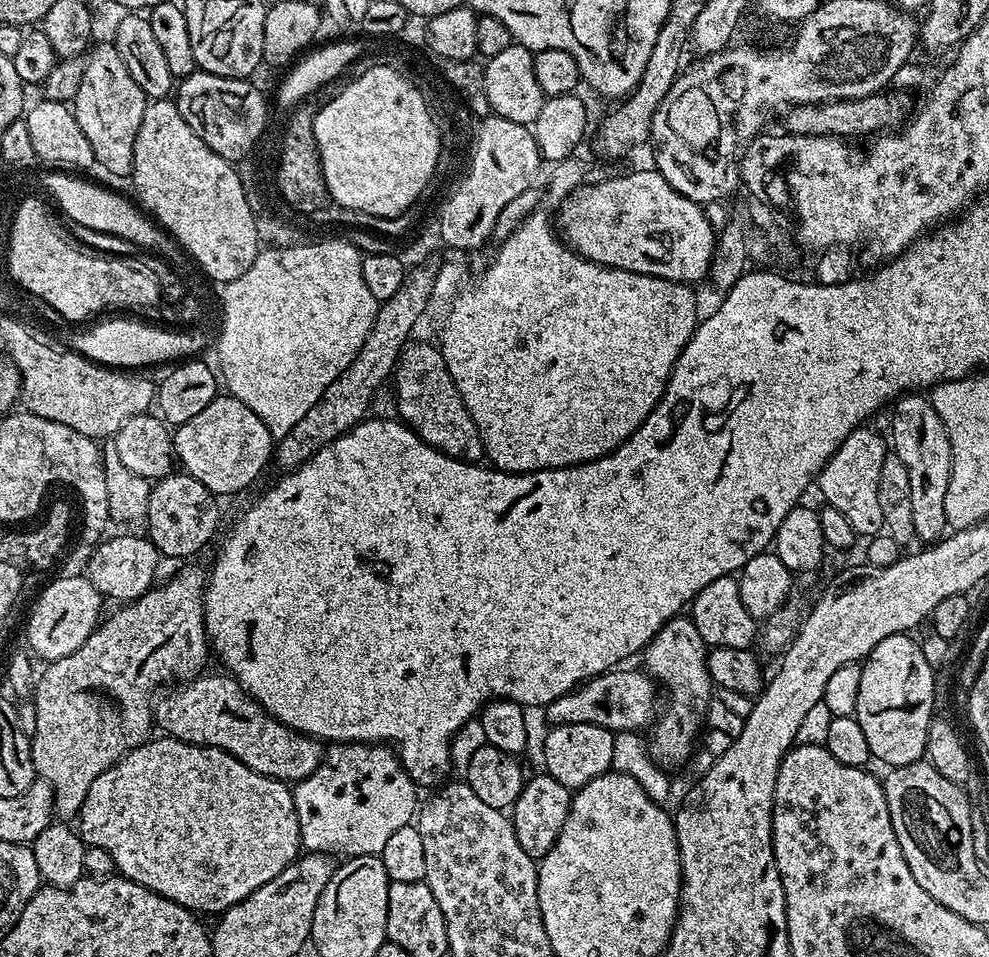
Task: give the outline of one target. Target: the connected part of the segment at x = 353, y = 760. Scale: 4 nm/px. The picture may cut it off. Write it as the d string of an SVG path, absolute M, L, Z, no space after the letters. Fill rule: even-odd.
M381 743L329 747L318 770L299 781L292 794L300 826L300 843L309 853L327 854L332 858L375 856L398 830L402 830L402 826L413 823L412 791L414 785L408 771L391 747Z

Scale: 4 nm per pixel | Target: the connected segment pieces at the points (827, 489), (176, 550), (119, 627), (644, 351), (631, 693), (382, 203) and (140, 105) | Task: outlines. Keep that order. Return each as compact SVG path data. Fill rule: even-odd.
M861 426L853 430L842 442L842 446L829 459L828 464L820 471L818 477L818 488L825 496L827 507L842 510L846 514L850 526L854 526L857 537L871 538L883 533L884 528L884 504L880 501L880 475L884 472L884 448L886 452L886 440L876 432L871 432L868 426Z
M171 474L155 481L149 490L149 508L146 517L146 535L161 556L192 558L212 540L220 524L217 497L193 476Z
M189 563L180 573L176 573L173 577L170 577L169 580L157 583L155 586L149 588L148 592L139 596L137 600L121 603L119 607L117 607L120 609L118 609L109 620L104 618L97 623L96 628L90 634L90 638L86 638L86 642L82 642L82 646L78 646L78 650L74 650L74 654L66 654L66 658L58 658L57 660L51 661L51 663L45 667L48 669L46 669L44 673L43 671L39 673L36 682L36 691L34 693L36 729L30 738L32 758L33 764L36 767L37 777L46 781L52 788L52 802L57 817L75 817L80 811L82 802L86 802L86 794L90 790L90 782L94 782L94 778L98 778L98 774L110 770L110 766L117 764L130 750L134 750L138 745L145 743L145 741L149 739L150 733L148 733L148 731L154 728L154 697L157 695L156 687L158 687L159 684L172 686L175 685L172 684L175 680L180 680L179 682L195 680L197 676L205 671L204 663L207 662L208 656L210 660L208 631L204 625L205 583L205 569L202 570L198 565Z
M544 210L530 213L498 248L500 249L497 250L492 265L481 274L480 281L473 286L472 292L464 292L464 272L456 264L439 267L432 291L432 304L441 304L445 312L438 347L462 394L462 402L466 402L466 410L470 410L480 437L484 440L485 457L501 472L541 472L547 468L575 468L577 464L585 464L587 460L610 455L635 434L638 426L642 426L644 419L662 398L672 368L678 362L686 342L690 342L698 323L693 289L689 285L650 274L606 268L602 264L585 260L583 256L577 256L558 235L553 217L551 220Z
M613 670L604 672L600 676L594 676L584 681L583 684L572 689L562 698L558 698L553 704L547 705L548 724L555 726L557 724L593 724L602 726L614 734L617 732L640 732L647 729L649 725L657 719L656 712L656 691L658 685L647 672L637 670L637 672L620 672L624 670Z
M382 62L360 77L349 79L342 94L320 108L314 132L331 203L362 211L370 217L392 217L409 211L431 182L432 175L438 172L441 134L436 128L433 109L428 108L412 80L408 81L402 73Z
M115 43L98 44L87 57L82 86L78 86L78 94L70 107L94 150L96 164L104 167L112 176L128 178L134 166L134 142L138 138L138 126L142 126L142 114L149 101L138 82L130 78L130 70L126 70L126 62L122 62L122 54L118 54Z

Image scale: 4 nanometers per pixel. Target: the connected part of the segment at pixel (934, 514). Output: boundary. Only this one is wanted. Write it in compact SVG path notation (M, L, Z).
M905 394L895 401L896 413L892 416L892 440L890 436L890 448L896 451L896 456L900 459L900 464L904 467L904 472L908 475L908 508L912 511L912 528L916 531L916 536L920 542L935 542L945 535L948 519L944 513L944 503L946 502L946 490L950 486L950 474L952 473L952 451L950 450L950 438L946 434L946 426L942 426L942 418L934 410L931 399L924 394Z

